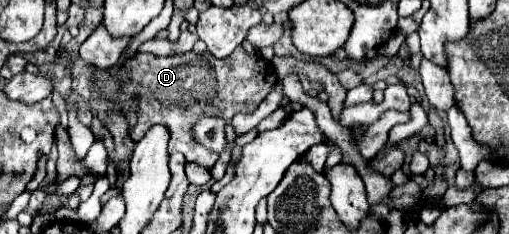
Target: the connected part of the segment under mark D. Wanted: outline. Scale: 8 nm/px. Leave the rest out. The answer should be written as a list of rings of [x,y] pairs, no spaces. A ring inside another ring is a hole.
[[[239,45],[229,57],[217,59],[209,51],[197,55],[195,51],[187,51],[183,55],[171,55],[171,57],[155,57],[151,53],[137,53],[133,61],[125,63],[125,69],[129,73],[129,81],[121,87],[119,79],[111,81],[105,77],[103,71],[97,73],[97,85],[103,87],[103,95],[109,97],[111,93],[117,93],[117,103],[123,107],[123,101],[131,95],[139,95],[139,113],[137,113],[137,125],[131,131],[131,139],[139,141],[141,135],[151,125],[165,125],[169,131],[169,153],[183,153],[189,163],[199,163],[205,169],[211,169],[215,161],[219,159],[217,153],[211,149],[205,149],[201,143],[193,139],[193,125],[197,123],[197,117],[201,113],[209,115],[221,115],[223,119],[229,119],[235,113],[251,113],[259,107],[259,103],[269,95],[269,91],[277,85],[279,77],[273,69],[273,65],[263,59],[255,59],[247,55],[247,51]]]

